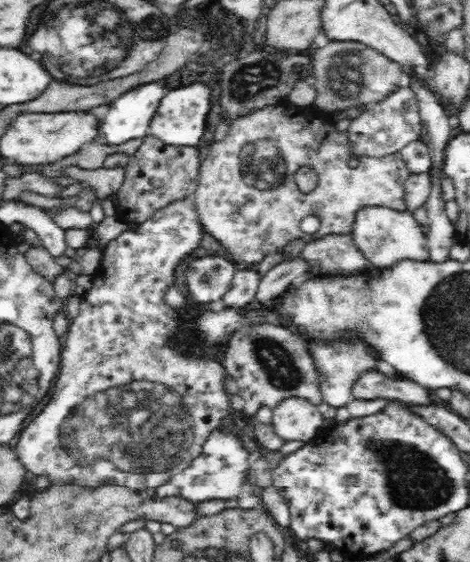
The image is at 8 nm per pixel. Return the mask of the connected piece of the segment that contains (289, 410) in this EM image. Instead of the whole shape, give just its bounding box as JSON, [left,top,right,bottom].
[271,397,324,441]

